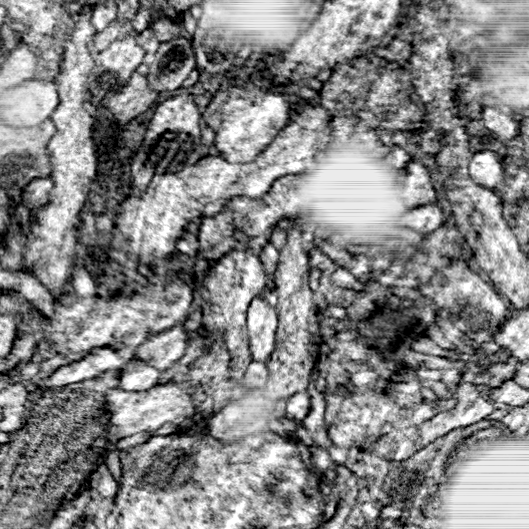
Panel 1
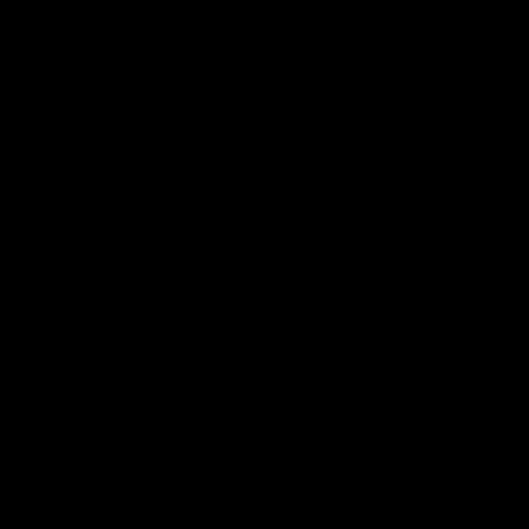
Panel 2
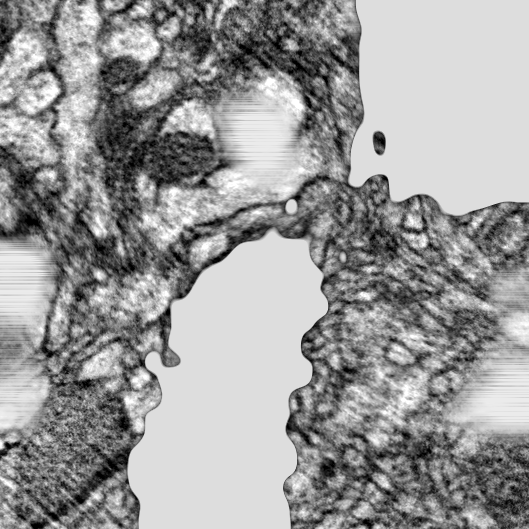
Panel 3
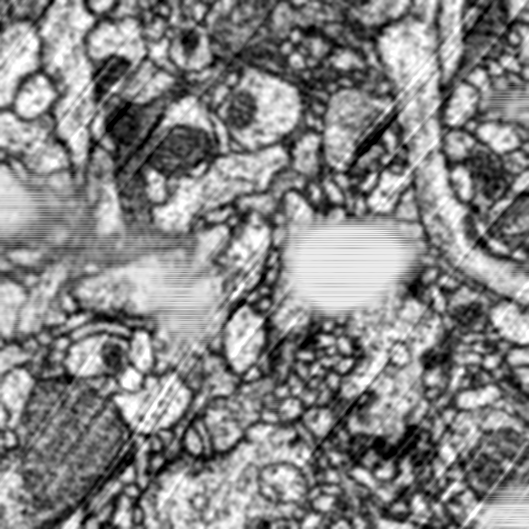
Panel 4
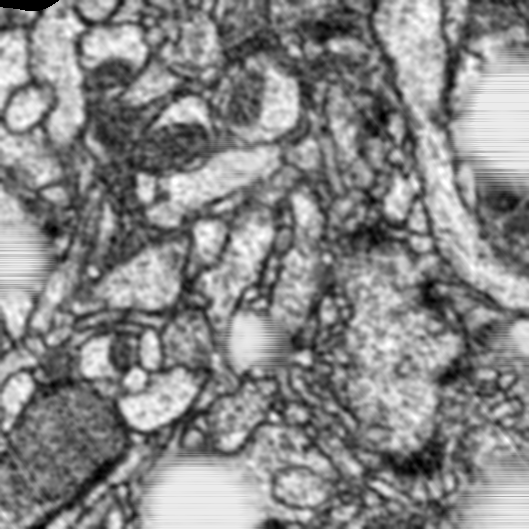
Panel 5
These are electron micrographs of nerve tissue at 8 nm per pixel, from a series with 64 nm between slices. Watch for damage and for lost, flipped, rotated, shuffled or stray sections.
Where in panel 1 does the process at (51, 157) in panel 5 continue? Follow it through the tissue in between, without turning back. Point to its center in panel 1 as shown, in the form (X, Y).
(15, 156)

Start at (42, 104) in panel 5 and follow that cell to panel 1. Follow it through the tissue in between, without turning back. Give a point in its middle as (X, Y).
(27, 104)

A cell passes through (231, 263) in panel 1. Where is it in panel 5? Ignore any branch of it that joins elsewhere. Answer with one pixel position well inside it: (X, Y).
(253, 234)

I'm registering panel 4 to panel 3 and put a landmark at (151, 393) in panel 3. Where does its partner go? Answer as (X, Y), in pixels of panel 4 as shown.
(143, 393)

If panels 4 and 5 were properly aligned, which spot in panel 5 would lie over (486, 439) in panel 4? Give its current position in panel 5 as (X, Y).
(495, 455)

